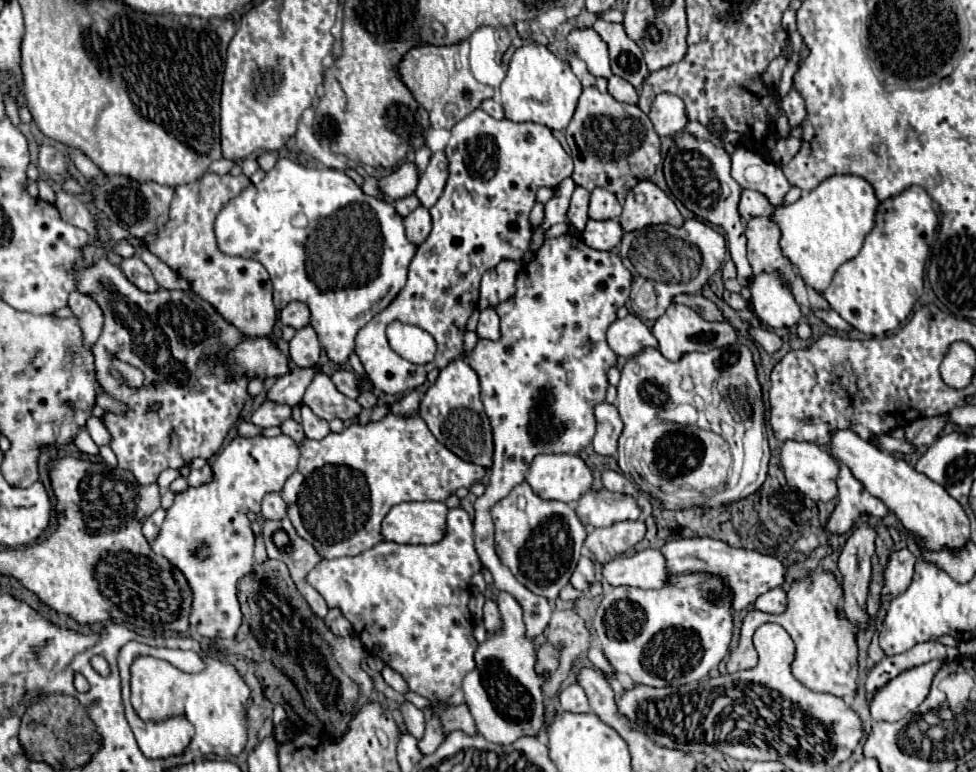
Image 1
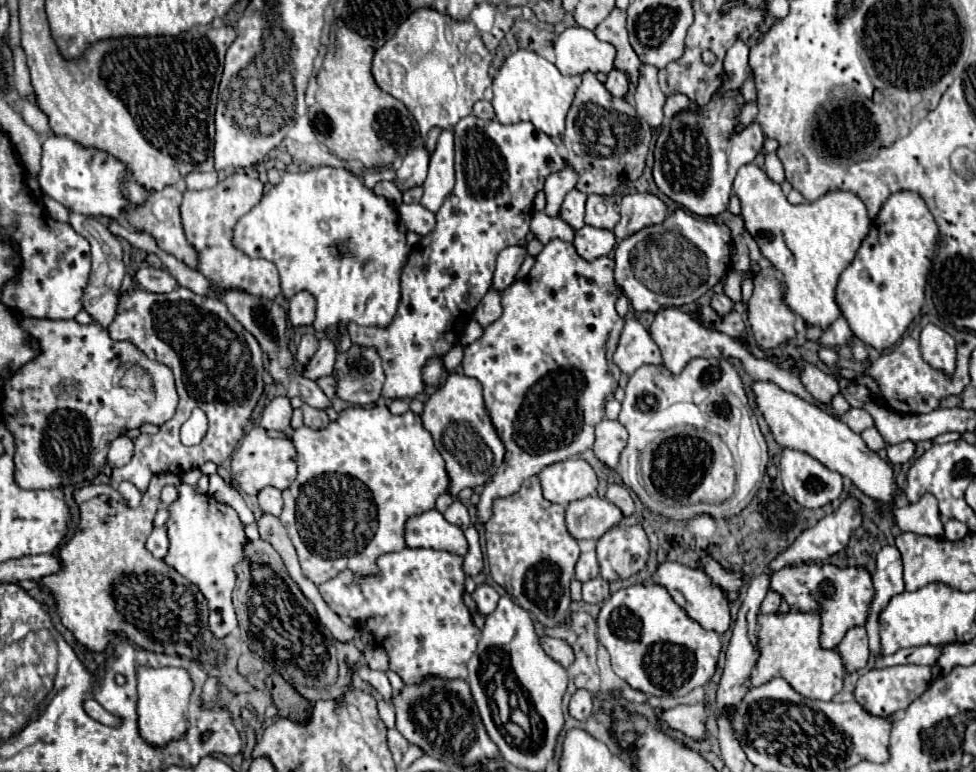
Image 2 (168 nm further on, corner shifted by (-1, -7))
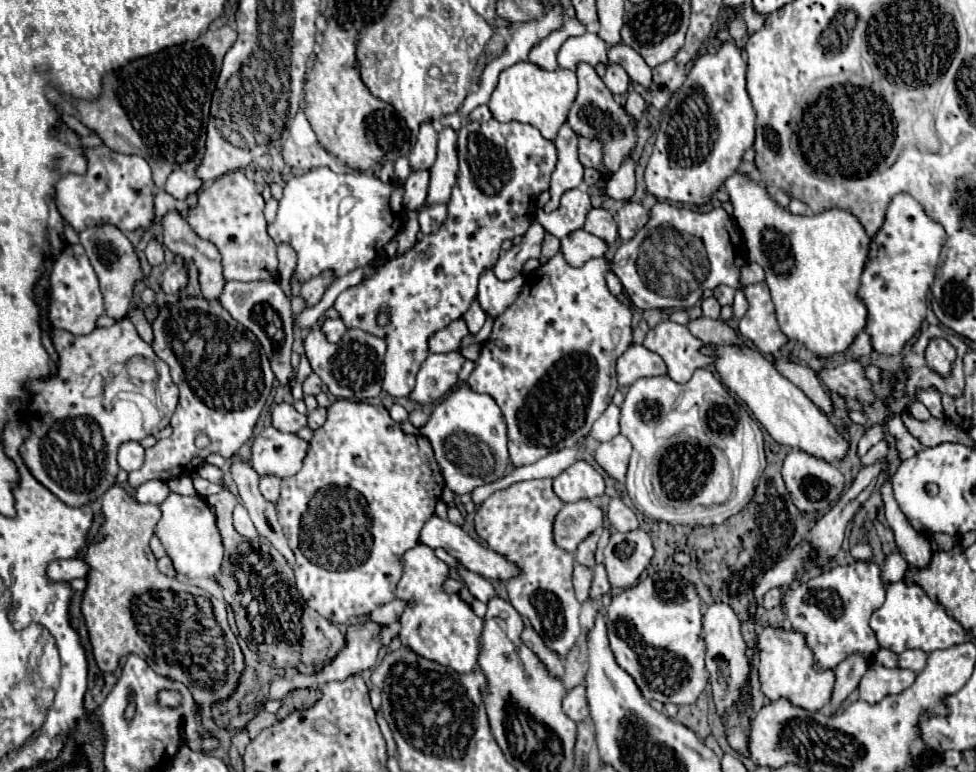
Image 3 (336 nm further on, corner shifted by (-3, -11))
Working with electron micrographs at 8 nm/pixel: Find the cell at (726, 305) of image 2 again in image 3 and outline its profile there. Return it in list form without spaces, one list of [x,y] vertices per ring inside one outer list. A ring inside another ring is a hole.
[[[711,296],[711,298],[707,298],[707,300],[701,302],[701,310],[703,310],[703,316],[705,316],[705,318],[717,320],[717,318],[719,318],[719,312],[721,312],[721,306],[719,306],[719,302]]]

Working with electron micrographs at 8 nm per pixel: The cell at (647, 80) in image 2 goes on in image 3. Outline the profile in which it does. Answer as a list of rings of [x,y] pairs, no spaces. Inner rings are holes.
[[[623,42],[615,44],[615,46],[609,46],[607,56],[609,56],[609,62],[615,62],[615,64],[623,66],[633,82],[639,82],[641,86],[651,88],[651,84],[653,84],[651,68],[631,46],[627,46]]]

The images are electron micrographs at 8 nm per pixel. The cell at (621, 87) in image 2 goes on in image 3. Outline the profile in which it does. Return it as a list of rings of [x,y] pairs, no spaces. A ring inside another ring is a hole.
[[[609,64],[607,74],[603,76],[603,82],[613,94],[625,94],[629,86],[629,76],[619,64]]]

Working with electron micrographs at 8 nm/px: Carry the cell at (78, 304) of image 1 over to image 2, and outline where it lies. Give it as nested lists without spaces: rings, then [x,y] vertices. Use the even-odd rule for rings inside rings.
[[[77,212],[69,214],[69,224],[73,226],[73,230],[81,236],[85,236],[91,244],[91,258],[93,258],[93,266],[91,266],[91,276],[89,276],[89,284],[81,296],[83,302],[83,310],[93,318],[95,324],[99,324],[101,328],[107,328],[113,320],[113,316],[117,314],[117,294],[121,288],[121,280],[125,276],[125,264],[123,264],[123,250],[119,240],[99,222],[99,218],[89,218]]]

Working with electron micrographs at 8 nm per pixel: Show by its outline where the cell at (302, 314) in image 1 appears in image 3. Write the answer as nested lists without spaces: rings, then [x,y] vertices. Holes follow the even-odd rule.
[[[327,270],[327,272],[323,272],[319,276],[313,276],[311,280],[303,282],[301,296],[307,300],[307,306],[315,306],[323,298],[325,290],[333,284],[333,280],[335,280],[335,274],[331,270]]]

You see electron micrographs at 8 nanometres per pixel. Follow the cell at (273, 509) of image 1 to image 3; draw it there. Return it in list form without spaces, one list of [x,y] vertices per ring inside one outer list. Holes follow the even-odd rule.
[[[261,476],[261,494],[265,496],[265,498],[269,498],[271,502],[277,502],[277,498],[279,498],[279,484],[281,484],[281,480],[277,478],[277,476]]]

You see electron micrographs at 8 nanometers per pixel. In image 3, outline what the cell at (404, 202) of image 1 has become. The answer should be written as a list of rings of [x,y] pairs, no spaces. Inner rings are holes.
[[[415,170],[409,174],[409,178],[405,180],[405,196],[403,196],[407,210],[415,210],[425,202],[427,186],[429,186],[429,170]]]

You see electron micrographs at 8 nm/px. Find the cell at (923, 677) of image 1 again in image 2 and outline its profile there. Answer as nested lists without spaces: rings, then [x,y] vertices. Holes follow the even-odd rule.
[[[907,664],[907,666],[893,666],[887,670],[869,670],[867,674],[859,678],[857,688],[855,688],[855,698],[863,706],[863,710],[867,710],[869,714],[879,716],[879,718],[891,718],[899,710],[905,710],[913,700],[917,700],[927,690],[931,680],[933,680],[931,666]]]

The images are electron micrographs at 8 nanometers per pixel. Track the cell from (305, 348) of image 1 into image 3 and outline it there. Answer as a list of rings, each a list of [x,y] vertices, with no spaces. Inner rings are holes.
[[[313,328],[305,338],[305,354],[313,366],[313,372],[325,382],[325,386],[333,396],[349,400],[367,400],[381,394],[383,358],[385,358],[383,338],[351,328],[345,332],[339,344],[331,344],[319,328]],[[367,366],[369,366],[369,378],[367,378]]]

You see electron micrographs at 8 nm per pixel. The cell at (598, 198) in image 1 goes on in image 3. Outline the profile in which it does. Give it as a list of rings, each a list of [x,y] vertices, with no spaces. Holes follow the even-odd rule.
[[[593,208],[589,214],[587,214],[587,222],[583,226],[589,234],[601,238],[603,242],[607,242],[609,246],[617,242],[617,224],[615,224],[615,218],[603,210],[603,208]]]

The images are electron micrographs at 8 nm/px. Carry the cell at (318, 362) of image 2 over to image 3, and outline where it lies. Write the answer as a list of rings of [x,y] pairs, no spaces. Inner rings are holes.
[[[327,318],[323,324],[321,324],[321,330],[325,332],[325,336],[329,338],[329,342],[339,342],[341,336],[347,332],[345,324],[341,318]]]

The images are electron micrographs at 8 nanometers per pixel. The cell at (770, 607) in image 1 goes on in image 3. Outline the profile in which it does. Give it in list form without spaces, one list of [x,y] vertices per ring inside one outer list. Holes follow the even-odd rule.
[[[771,588],[765,596],[763,596],[763,606],[767,608],[767,610],[771,610],[771,608],[775,608],[775,606],[779,606],[781,604],[781,588]]]

